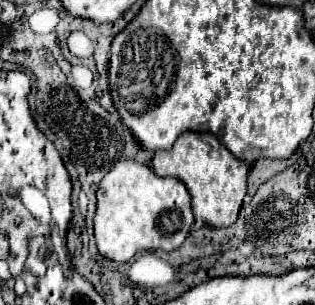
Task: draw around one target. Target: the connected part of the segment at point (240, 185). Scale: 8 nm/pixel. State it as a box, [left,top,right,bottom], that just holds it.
[153,133,249,227]

